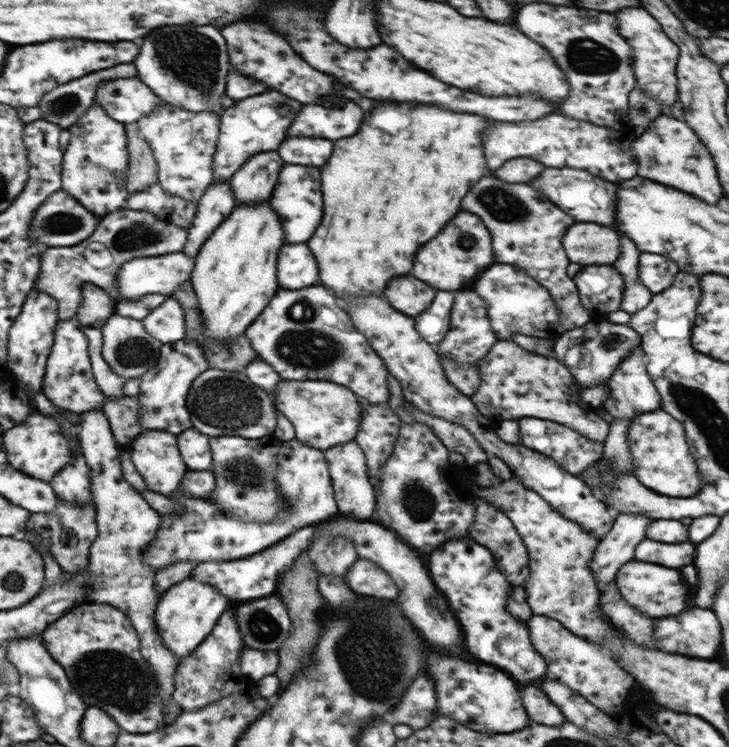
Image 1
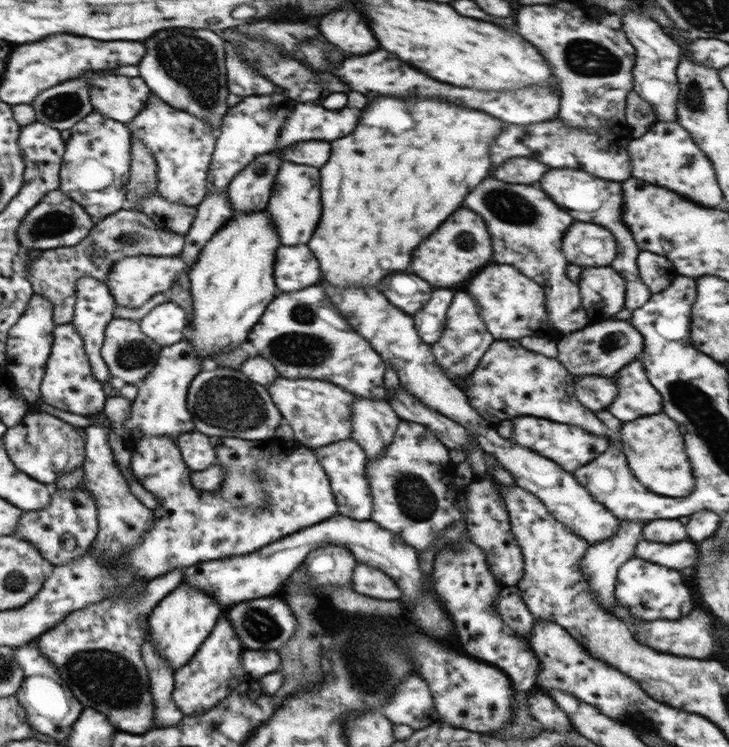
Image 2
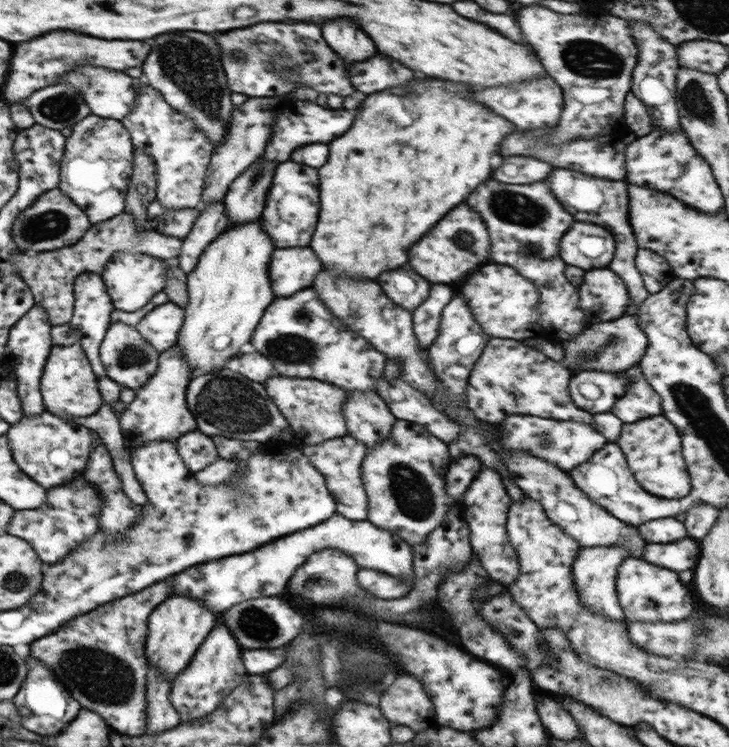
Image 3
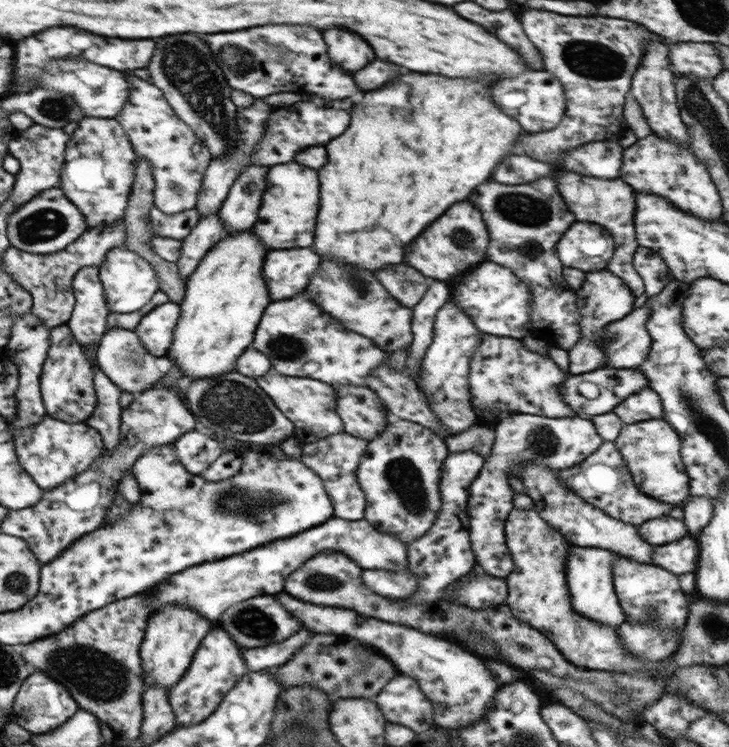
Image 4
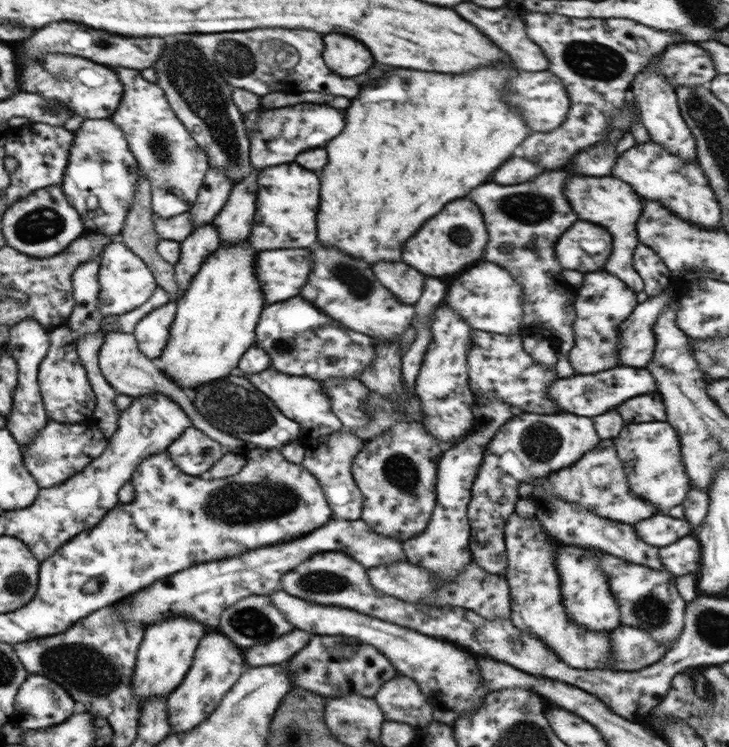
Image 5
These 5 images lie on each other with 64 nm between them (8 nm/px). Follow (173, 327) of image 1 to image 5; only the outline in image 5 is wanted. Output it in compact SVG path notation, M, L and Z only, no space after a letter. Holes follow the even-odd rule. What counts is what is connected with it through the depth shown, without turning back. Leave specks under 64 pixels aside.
M174 300L149 312L134 329L138 348L148 358L158 358L170 336L170 327L176 314Z

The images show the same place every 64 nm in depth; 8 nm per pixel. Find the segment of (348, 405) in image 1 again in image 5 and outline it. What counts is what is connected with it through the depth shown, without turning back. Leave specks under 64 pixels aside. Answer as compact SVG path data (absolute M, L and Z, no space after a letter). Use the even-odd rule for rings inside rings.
M272 366L254 374L246 374L239 368L235 368L231 374L247 378L257 390L276 405L284 416L287 416L289 420L294 420L300 426L303 437L306 435L324 436L337 433L343 428L342 422L332 412L330 399L318 380L305 376L290 376L288 373L277 371Z

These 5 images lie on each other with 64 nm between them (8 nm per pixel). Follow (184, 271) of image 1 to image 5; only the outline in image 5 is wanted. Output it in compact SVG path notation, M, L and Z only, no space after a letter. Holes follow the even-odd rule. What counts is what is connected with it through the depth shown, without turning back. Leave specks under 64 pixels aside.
M120 239L104 247L99 261L99 284L97 306L103 316L124 314L143 305L157 288L156 280L147 264L136 256Z

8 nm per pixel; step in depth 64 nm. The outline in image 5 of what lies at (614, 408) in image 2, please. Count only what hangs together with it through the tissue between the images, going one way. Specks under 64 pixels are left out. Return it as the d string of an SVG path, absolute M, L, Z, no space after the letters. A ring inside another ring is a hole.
M658 392L635 396L616 407L626 424L666 422L666 407Z

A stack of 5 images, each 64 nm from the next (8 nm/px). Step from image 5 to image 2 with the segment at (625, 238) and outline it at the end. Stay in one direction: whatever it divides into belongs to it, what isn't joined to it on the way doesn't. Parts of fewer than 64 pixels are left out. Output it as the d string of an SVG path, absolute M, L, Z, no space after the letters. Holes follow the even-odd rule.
M556 168L556 170L548 170L544 174L544 178L540 180L544 192L562 208L566 210L574 220L582 220L582 222L594 222L600 224L604 228L608 228L618 242L618 254L616 260L612 262L612 268L616 272L620 272L620 276L628 282L626 284L626 300L625 308L634 310L641 306L650 298L651 292L642 284L640 274L638 274L638 266L636 266L636 258L638 258L638 246L630 234L630 230L626 228L626 224L622 222L622 184L618 182L610 182L610 180L596 180L594 176L588 176L586 172L576 172L576 170L568 170L568 168Z

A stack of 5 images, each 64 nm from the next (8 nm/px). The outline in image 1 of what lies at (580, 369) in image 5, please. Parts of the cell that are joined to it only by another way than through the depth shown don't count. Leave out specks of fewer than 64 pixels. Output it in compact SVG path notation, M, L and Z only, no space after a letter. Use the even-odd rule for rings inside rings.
M586 266L574 278L580 300L592 314L608 315L621 309L624 280L612 266Z

